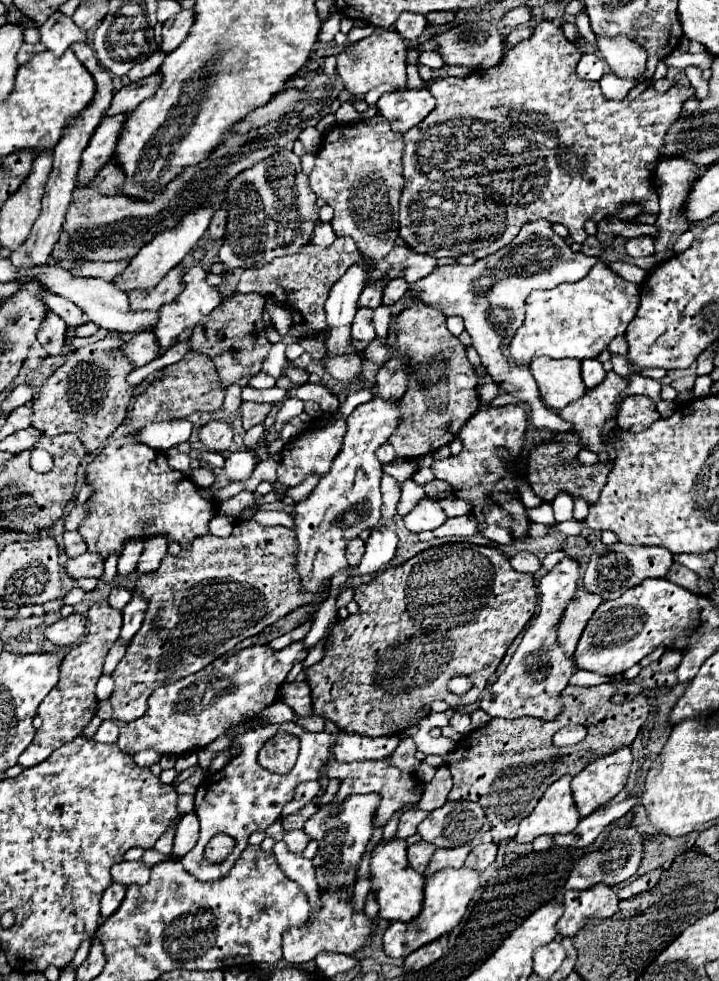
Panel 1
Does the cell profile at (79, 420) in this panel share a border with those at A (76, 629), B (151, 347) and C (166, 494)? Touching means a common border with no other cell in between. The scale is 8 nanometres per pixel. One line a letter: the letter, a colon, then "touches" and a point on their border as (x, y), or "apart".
A: apart
B: touches (124, 356)
C: touches (102, 446)

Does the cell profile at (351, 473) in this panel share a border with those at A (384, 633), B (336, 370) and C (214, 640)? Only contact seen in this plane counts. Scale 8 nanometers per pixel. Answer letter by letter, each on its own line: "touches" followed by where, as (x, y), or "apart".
A: apart
B: apart
C: touches (297, 571)

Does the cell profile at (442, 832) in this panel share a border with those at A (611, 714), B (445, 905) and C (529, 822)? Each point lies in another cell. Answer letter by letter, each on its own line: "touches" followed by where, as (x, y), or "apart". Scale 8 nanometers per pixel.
A: touches (473, 802)
B: apart
C: apart

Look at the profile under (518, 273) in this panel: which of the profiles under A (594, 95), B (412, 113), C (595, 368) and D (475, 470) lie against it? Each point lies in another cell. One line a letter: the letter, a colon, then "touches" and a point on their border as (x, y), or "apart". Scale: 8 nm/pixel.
A: touches (515, 236)
B: apart
C: apart
D: touches (526, 409)

